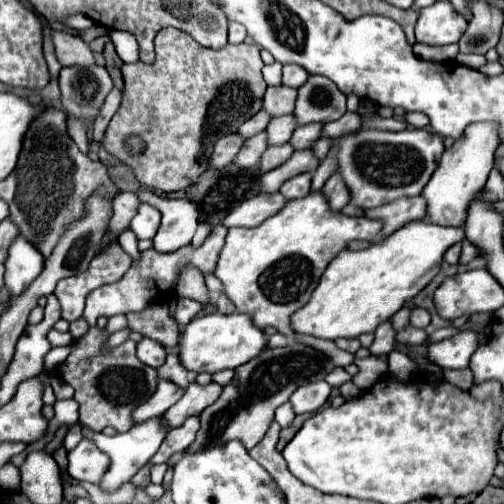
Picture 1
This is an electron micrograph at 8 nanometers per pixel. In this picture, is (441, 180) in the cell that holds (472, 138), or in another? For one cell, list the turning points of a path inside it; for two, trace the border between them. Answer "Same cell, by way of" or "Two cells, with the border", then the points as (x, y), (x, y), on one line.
Same cell, by way of (457, 171)

